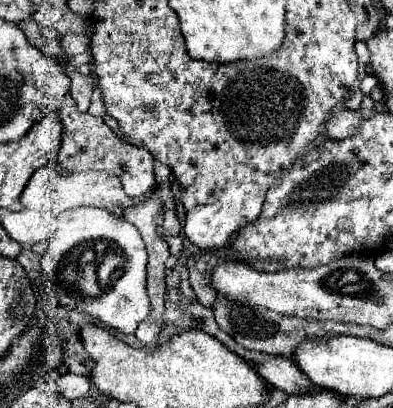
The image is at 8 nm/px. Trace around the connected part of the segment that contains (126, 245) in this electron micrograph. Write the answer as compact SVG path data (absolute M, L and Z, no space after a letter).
M80 206L64 210L58 216L58 228L42 258L42 270L62 288L60 304L64 308L86 312L118 332L134 334L136 326L150 312L146 260L144 240L134 224L104 208Z

